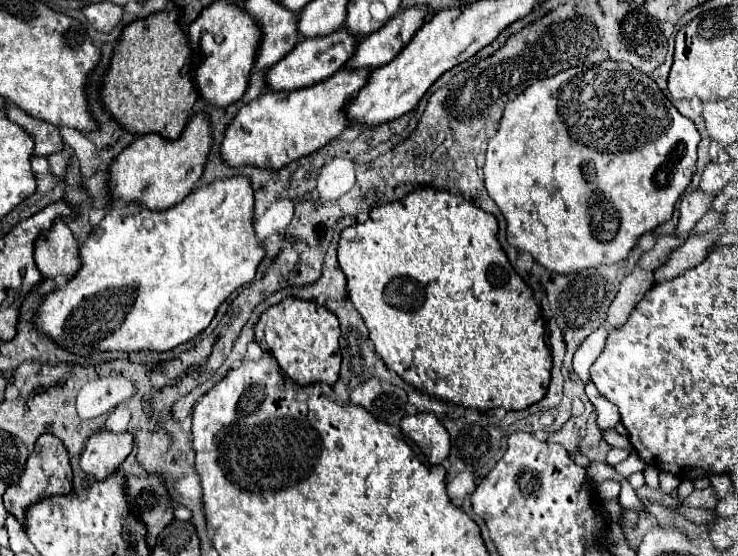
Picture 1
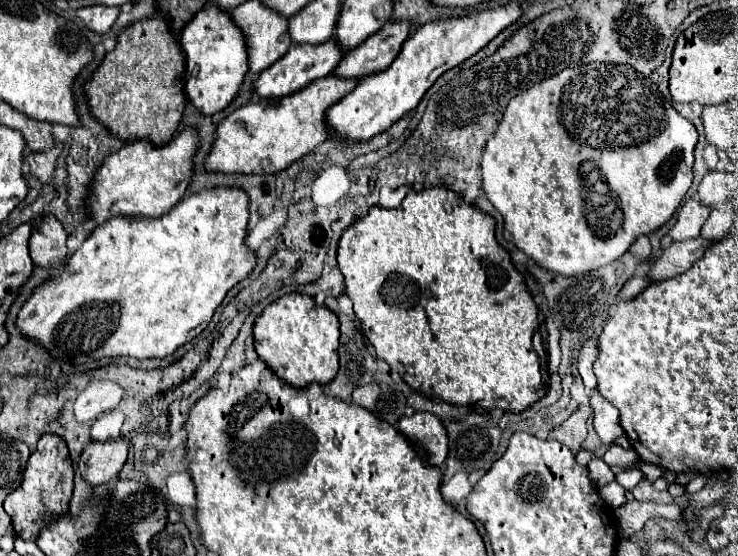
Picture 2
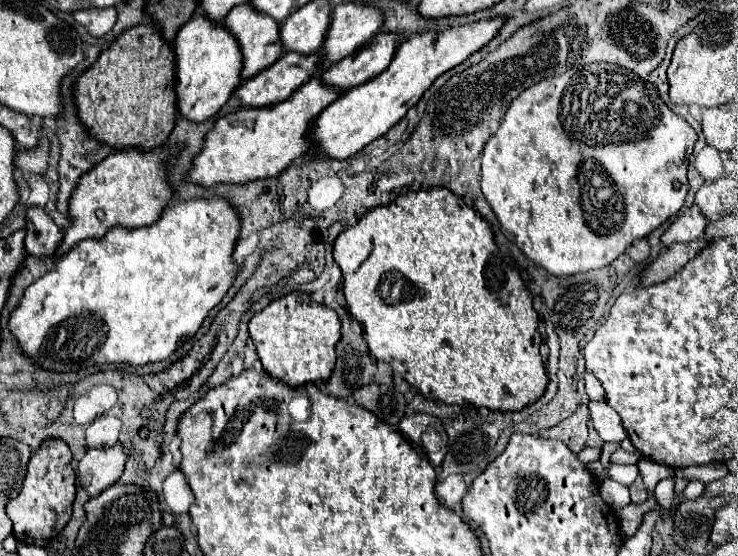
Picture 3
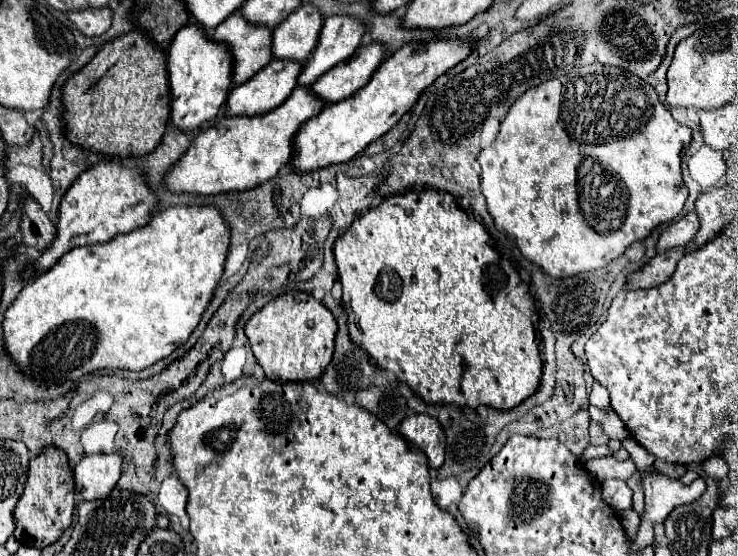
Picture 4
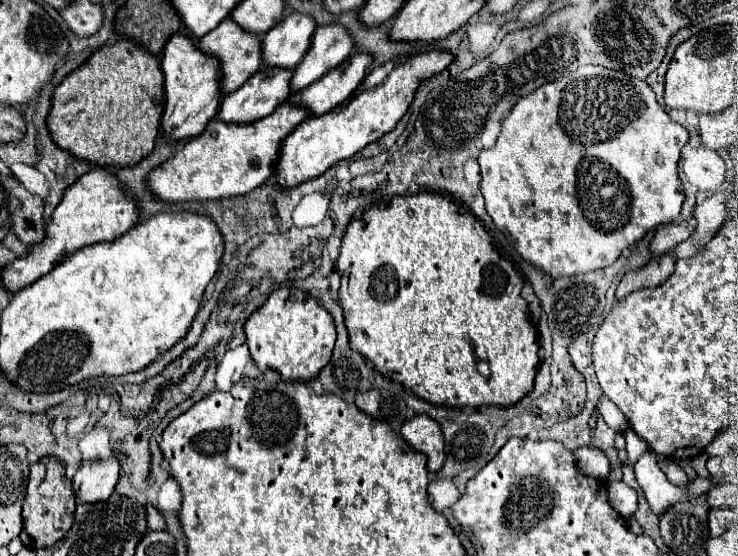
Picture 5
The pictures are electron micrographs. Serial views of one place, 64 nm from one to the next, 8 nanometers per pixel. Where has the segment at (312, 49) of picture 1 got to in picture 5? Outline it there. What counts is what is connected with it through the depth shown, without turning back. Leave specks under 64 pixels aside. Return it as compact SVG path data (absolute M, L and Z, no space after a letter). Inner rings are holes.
M260 70L260 72L256 72L236 92L224 96L224 102L220 104L216 118L226 124L252 124L252 122L272 114L290 96L290 78L292 78L292 70Z

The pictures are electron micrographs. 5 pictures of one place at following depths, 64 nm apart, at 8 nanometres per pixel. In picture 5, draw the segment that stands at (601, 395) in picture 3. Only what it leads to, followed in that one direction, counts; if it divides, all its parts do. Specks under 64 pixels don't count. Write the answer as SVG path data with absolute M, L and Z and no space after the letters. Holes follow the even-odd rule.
M602 396L600 398L600 404L598 404L598 412L604 416L604 420L606 420L606 424L612 428L612 430L616 430L616 432L626 432L626 430L630 430L630 424L628 424L628 418L616 408L616 404L612 404L606 396Z

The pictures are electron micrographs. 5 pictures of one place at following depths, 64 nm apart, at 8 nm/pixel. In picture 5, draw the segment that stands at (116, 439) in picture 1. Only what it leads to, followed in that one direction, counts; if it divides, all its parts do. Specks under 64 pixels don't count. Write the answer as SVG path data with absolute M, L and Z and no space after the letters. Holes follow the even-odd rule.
M110 456L108 460L82 462L72 478L72 490L80 502L102 502L108 500L118 482L118 460Z

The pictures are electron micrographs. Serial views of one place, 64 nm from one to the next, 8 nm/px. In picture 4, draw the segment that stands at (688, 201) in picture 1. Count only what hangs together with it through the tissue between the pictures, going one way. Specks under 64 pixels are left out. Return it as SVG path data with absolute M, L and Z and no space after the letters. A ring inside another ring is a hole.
M690 212L686 216L682 216L680 220L672 222L658 238L658 252L666 252L670 248L678 248L678 246L684 246L688 244L694 236L696 236L696 230L698 230L698 218L696 218L696 212Z

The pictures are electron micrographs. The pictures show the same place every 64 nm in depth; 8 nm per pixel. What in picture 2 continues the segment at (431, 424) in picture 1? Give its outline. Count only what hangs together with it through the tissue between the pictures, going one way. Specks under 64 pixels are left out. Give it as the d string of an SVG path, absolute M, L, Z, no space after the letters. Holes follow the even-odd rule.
M416 412L412 416L404 416L398 422L400 432L422 444L428 452L428 462L432 466L440 466L448 454L448 434L438 416L430 412Z

